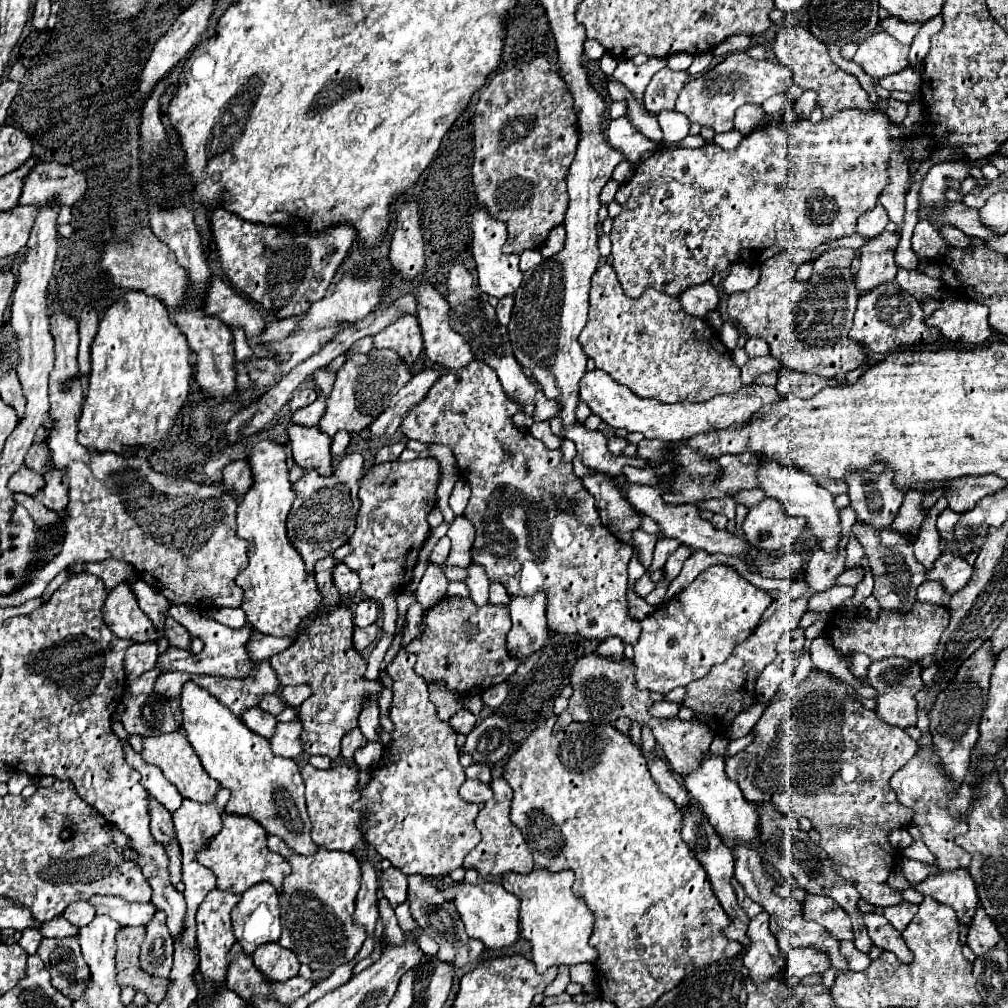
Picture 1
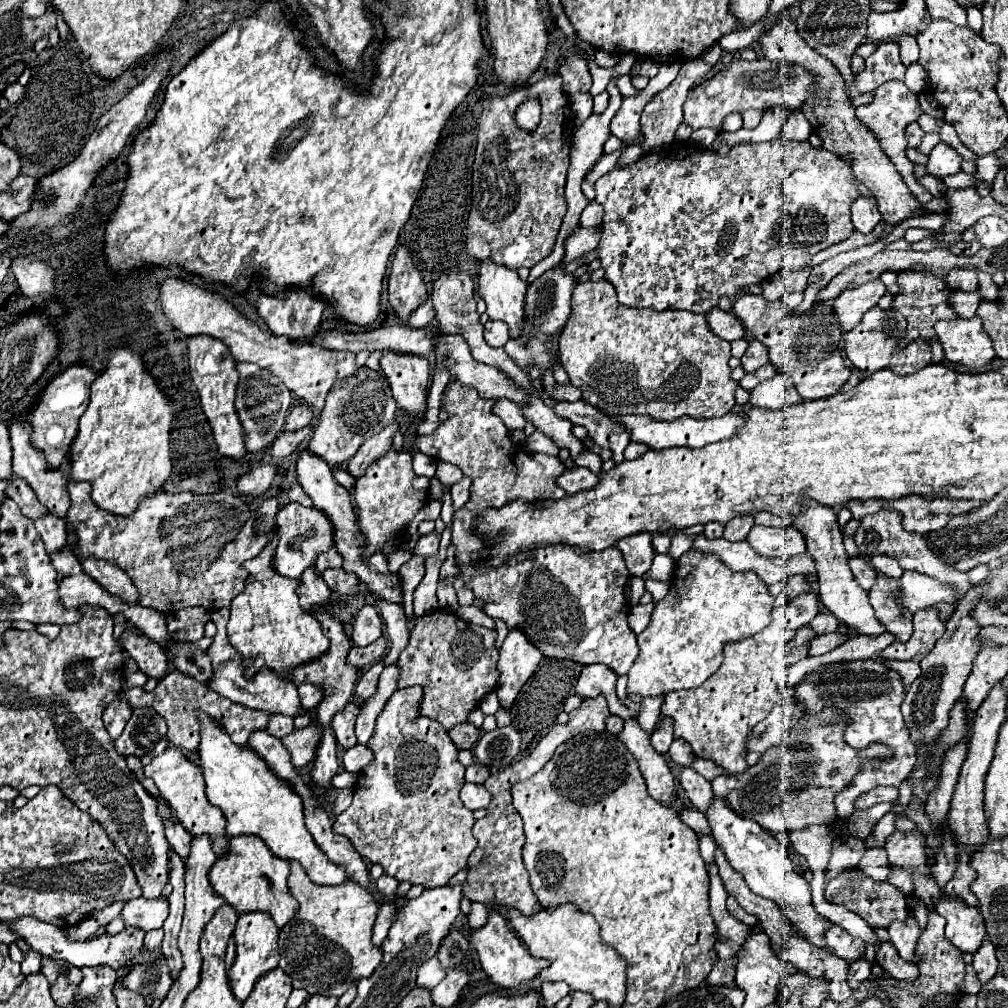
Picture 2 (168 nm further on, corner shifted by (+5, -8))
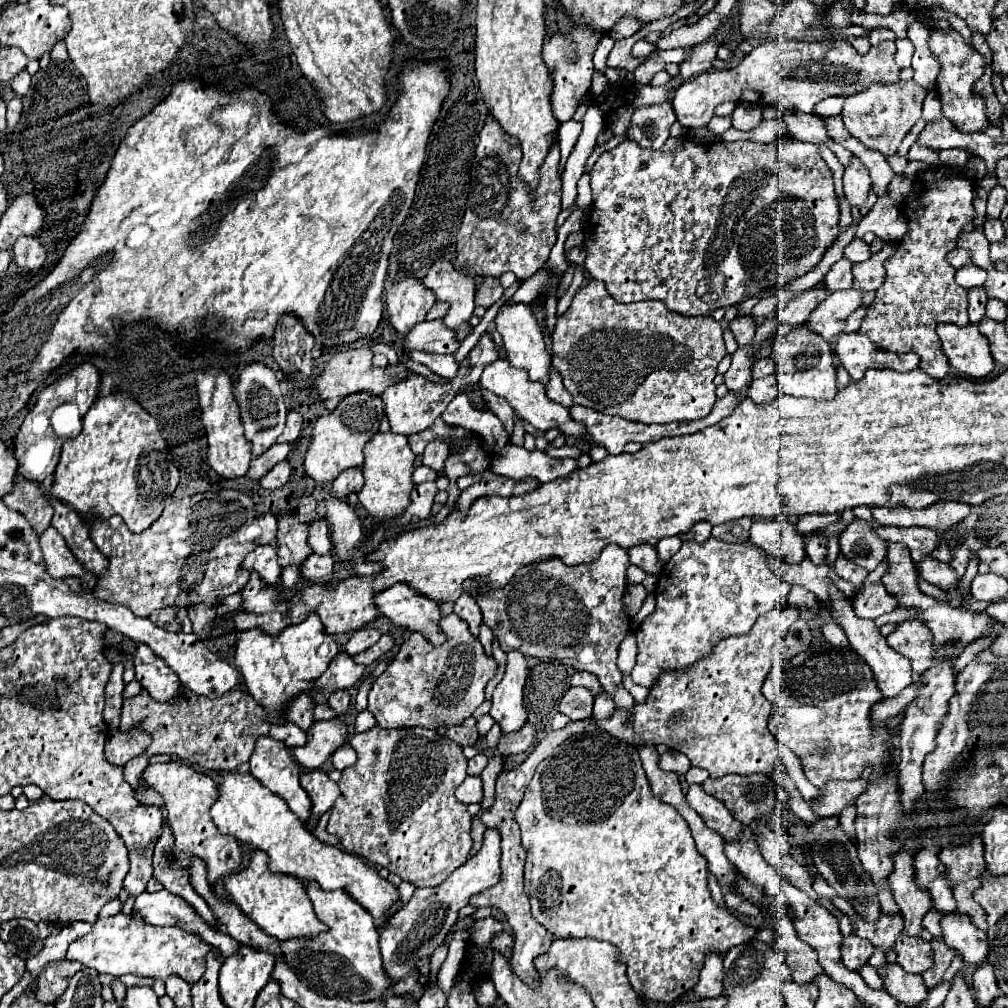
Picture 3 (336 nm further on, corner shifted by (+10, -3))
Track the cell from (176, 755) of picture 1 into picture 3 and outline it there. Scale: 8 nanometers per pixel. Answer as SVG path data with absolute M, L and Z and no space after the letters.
M184 762L150 764L142 776L144 782L166 800L170 830L176 840L172 844L172 856L176 858L178 866L190 870L190 858L202 858L202 862L206 864L210 886L214 886L220 878L236 872L236 868L242 864L240 844L236 842L236 838L222 834L210 818L210 806L212 802L216 802L218 796L218 784L208 774L196 772Z

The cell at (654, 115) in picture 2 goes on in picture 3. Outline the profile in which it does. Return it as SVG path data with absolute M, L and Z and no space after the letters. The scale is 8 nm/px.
M670 102L634 108L628 138L642 148L660 150L670 136L670 126L676 122L676 114Z

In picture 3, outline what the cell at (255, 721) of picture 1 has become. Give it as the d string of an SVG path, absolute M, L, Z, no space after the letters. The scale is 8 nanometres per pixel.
M262 736L258 738L256 742L256 748L254 748L254 754L250 758L250 774L262 784L266 786L272 794L280 796L282 800L288 802L288 808L302 820L306 822L308 816L310 816L310 808L312 808L312 802L308 798L308 794L304 792L304 788L300 786L300 768L298 764L294 762L294 758L290 756L288 748L278 742L278 740L272 740L268 736Z

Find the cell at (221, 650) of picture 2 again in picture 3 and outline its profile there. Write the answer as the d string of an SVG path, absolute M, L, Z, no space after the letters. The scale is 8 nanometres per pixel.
M300 694L298 698L292 700L292 704L288 706L288 714L284 714L288 722L294 722L300 730L308 730L308 726L312 726L314 720L314 702L310 698L310 694Z

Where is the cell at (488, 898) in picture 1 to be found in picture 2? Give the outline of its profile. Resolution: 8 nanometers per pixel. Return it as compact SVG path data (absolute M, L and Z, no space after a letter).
M489 909L489 915L487 915L487 923L477 927L477 929L471 929L467 927L465 929L467 935L469 935L469 943L473 945L473 949L477 951L479 955L479 961L485 969L485 973L501 987L517 987L521 983L527 983L531 981L533 977L537 977L537 973L547 967L545 959L535 959L527 947L523 945L523 941L507 927L507 921L503 919L503 915L495 909Z

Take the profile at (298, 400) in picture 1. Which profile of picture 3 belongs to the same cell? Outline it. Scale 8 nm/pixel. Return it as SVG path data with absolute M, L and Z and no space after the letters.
M290 412L286 428L280 434L278 442L296 442L298 436L300 436L300 432L302 432L302 416L298 412Z

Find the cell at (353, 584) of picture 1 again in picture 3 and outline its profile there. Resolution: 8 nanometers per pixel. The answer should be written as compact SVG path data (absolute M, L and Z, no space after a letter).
M310 554L306 560L304 560L304 566L302 566L302 576L310 582L330 582L332 580L332 574L334 574L334 560L330 554Z

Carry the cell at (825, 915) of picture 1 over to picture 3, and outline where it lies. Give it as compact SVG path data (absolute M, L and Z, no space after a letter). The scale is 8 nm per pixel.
M856 934L844 938L842 962L844 962L844 966L848 966L848 970L860 972L860 968L864 964L868 964L872 954L874 954L874 946L870 942L864 942L864 938L858 938Z

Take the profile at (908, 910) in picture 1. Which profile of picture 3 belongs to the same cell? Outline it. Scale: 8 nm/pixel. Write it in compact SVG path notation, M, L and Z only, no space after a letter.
M900 934L896 942L896 954L898 954L898 964L910 974L922 974L930 966L934 966L932 944L922 938Z

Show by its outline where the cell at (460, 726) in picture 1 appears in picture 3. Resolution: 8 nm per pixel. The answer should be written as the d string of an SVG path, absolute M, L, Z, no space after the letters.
M468 718L458 726L450 726L450 728L440 728L438 730L440 736L446 736L450 740L454 740L456 744L464 746L474 746L478 742L478 730L476 730L476 720Z

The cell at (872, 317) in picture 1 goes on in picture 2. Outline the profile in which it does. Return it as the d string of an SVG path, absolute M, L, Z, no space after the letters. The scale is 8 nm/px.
M873 307L873 311L867 311L865 319L853 331L845 333L843 339L843 351L847 359L853 363L853 367L861 369L865 375L871 375L879 369L893 369L895 373L913 373L915 369L923 369L925 365L931 363L931 347L929 341L919 339L909 343L907 347L901 347L901 335L905 335L905 317L899 311L893 309L881 309Z

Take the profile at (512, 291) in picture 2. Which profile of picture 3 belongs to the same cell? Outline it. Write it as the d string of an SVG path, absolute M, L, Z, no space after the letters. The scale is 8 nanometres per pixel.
M504 304L500 308L500 312L496 314L496 330L502 334L504 338L504 348L506 348L506 356L508 356L508 362L514 366L514 368L520 368L520 370L526 370L528 372L528 380L532 382L542 382L546 384L550 380L550 368L552 368L552 358L546 350L546 342L544 342L544 336L542 336L542 330L540 330L540 324L536 320L536 316L532 314L530 306L526 304Z

